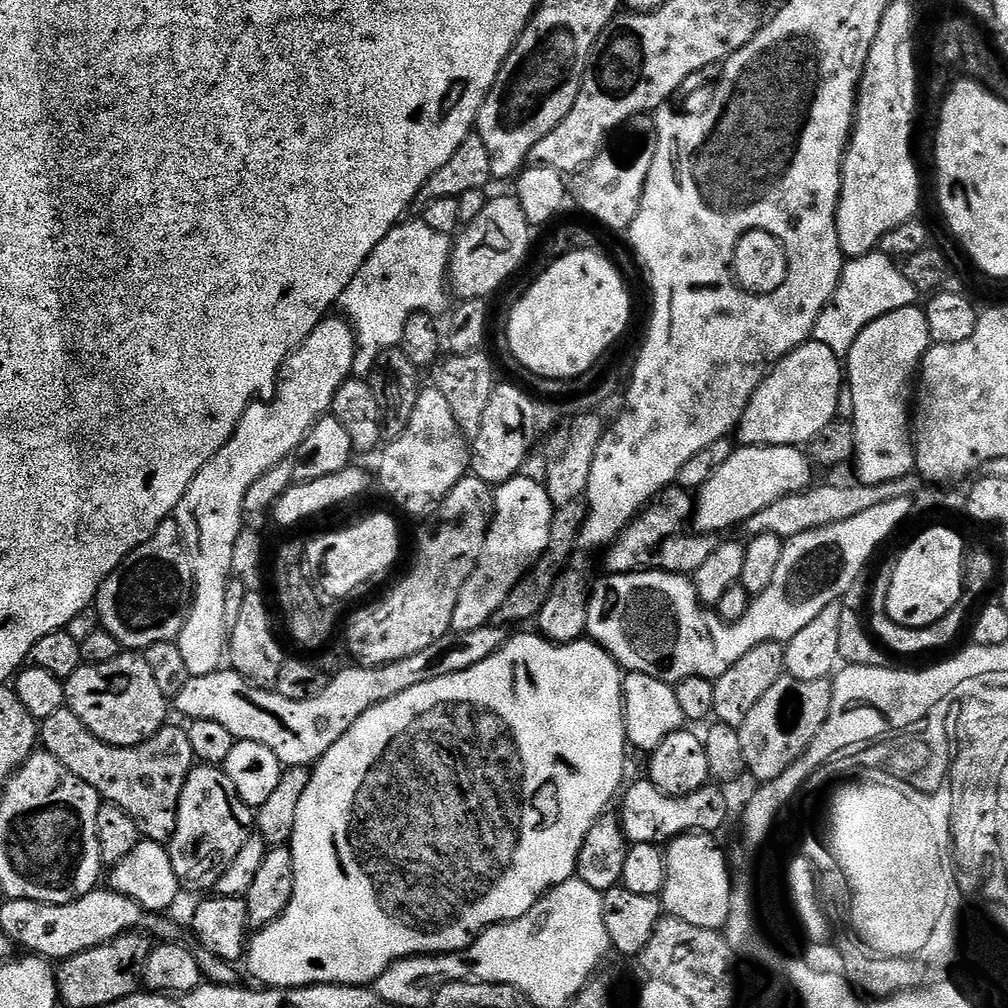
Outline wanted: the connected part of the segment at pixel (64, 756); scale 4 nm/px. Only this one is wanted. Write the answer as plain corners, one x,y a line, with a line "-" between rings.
65,706
62,710
50,714
50,718
39,721
40,738
39,747
43,751
54,754
70,774
78,774
86,786
94,786
94,790
101,798
101,801
116,804
130,818
134,818
134,826
138,826
141,837
155,844
167,845
174,838
174,830
178,826
178,800
182,798
182,786
186,786
186,778
190,770
197,763
194,754
194,746
190,746
187,727
171,728
165,726
158,731
149,740
143,740
140,744
134,745
133,748
123,748
107,744
105,740
99,740
95,734
88,729
74,714

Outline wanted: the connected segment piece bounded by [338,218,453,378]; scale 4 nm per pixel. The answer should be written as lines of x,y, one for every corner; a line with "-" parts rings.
408,218
392,228
390,234
374,246
370,258
362,262
350,286
342,290
338,305
339,315
351,324
356,333
352,371
357,377
371,377
376,359
385,348
399,345
402,330
406,330
406,322
414,313
437,314
447,306
448,261
452,258
452,246
448,234
432,230
423,218

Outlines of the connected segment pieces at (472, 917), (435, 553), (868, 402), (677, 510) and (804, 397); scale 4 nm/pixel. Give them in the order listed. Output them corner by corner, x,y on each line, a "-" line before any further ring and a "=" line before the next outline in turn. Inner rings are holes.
535,631
524,632
521,636
513,635
504,643
486,662
478,662
478,666
470,666
470,670
462,670
462,674
446,674
446,678
434,678
430,682
422,682
422,686
414,686
406,690
406,694
398,694
362,714
354,726
326,754
316,761
311,769
312,777
306,786
306,794
302,794
302,802
298,802
298,819
294,821
294,834
290,841
292,857
294,858
294,894
290,898
288,908
272,924
259,929
251,937
246,953
246,965
248,972
256,980
261,980
261,985
269,988
306,988
314,984
342,984
345,986
372,986
390,965
405,960
411,956
422,956
425,954
464,954
471,948
474,941
484,933
487,928
495,924
509,924
531,912
532,908
550,891
557,888
562,882
573,879
576,876
576,864
580,861
582,842
586,834
596,824
601,816
609,811
608,803
617,799
624,780
624,748
628,744
628,733
626,731
626,717
624,715
624,681
622,669
616,663
616,659
610,655
605,648
597,644
591,638
576,640
572,644
551,644
543,636
=
471,474
464,476
454,486
454,490
450,490
450,494
446,494
446,498
441,500
435,509
436,521
428,528
428,533
420,540
420,553
416,556
416,565
412,568
412,573
389,594
385,600
380,600
377,604
368,604
365,608
360,608
348,620
348,648
352,651
352,656
357,665
373,668
374,666
382,666
390,662
398,662
398,658
410,658
410,654
419,654
421,650
426,650
426,646
434,646
434,642
438,642
438,638
447,636
452,631
452,619
454,618
454,606
458,606
458,594
462,594
462,586
466,586
466,578
470,578
470,574
480,562
480,555
484,552
484,543
488,537
488,528
492,525
492,514
494,511
494,488
493,485
482,482
482,478
=
913,306
903,308
902,310
894,310
894,314
886,314
882,318
878,318
878,322
870,322
870,326
866,326
866,330
862,330
862,334
858,334
858,342
854,342
854,346
850,350
850,354
846,358
846,384
852,387
852,416
850,422
856,431
856,454
854,457
854,465
856,464
855,479
862,484
881,484
882,482
894,482
903,476
913,475
916,466
916,450
914,447
914,432
910,427
910,404
908,408
908,383
913,383
914,377
917,375
920,367
920,361
924,359
930,347
928,338
928,327
926,326
926,314
923,307
=
669,486
626,526
626,530
609,544
604,556
603,571
608,574
631,572
679,572
695,574
698,566
710,558
717,541
711,535
701,534
690,527
694,516
694,496
687,488
=
809,339
807,344
800,345
789,356
780,359
771,372
760,381
758,390
754,390
746,406
744,417
740,419
739,443
744,446
811,445
814,437
837,419
840,384
842,388
841,357
817,340

